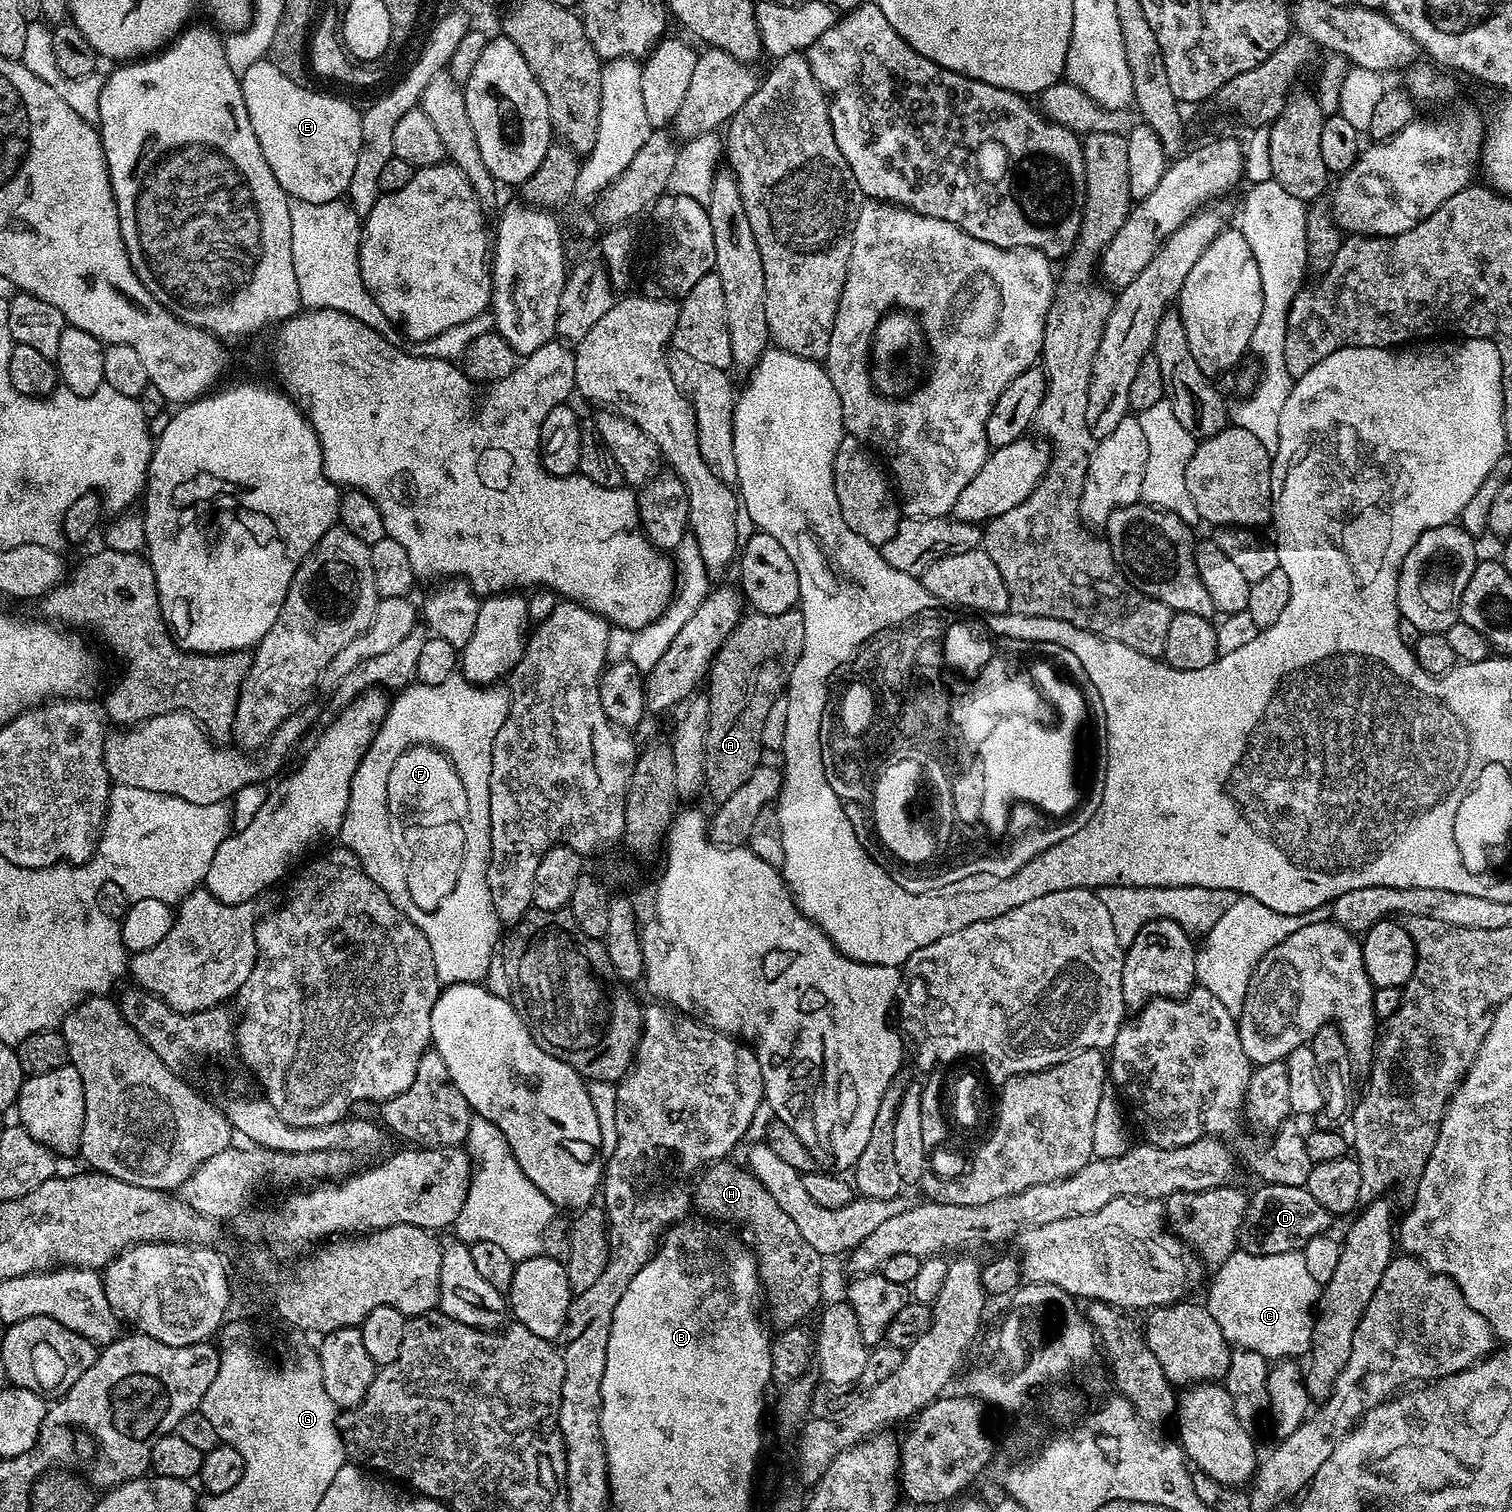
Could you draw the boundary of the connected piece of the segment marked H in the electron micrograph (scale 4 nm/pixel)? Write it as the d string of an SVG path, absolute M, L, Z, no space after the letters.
M728 1158L718 1160L699 1173L695 1181L694 1208L700 1211L697 1213L701 1217L727 1222L739 1229L756 1254L756 1267L766 1297L767 1319L773 1325L776 1323L777 1329L788 1330L804 1322L802 1320L812 1311L815 1313L821 1307L820 1283L824 1280L826 1260L818 1254L818 1250L814 1250L814 1246L810 1246L810 1242L806 1242L806 1238L802 1238L798 1226L794 1226L794 1221L782 1211L782 1206L766 1194L762 1182L758 1182L747 1167L740 1165L739 1168L732 1162Z

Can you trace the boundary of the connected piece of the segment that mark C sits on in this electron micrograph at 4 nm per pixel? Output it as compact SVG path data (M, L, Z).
M1237 1250L1225 1264L1215 1269L1216 1277L1208 1288L1206 1307L1214 1322L1218 1322L1229 1345L1254 1350L1265 1356L1269 1362L1307 1357L1312 1345L1312 1317L1321 1285L1316 1284L1312 1275L1309 1275L1303 1256L1303 1251L1300 1250L1265 1256L1255 1256L1249 1252Z

